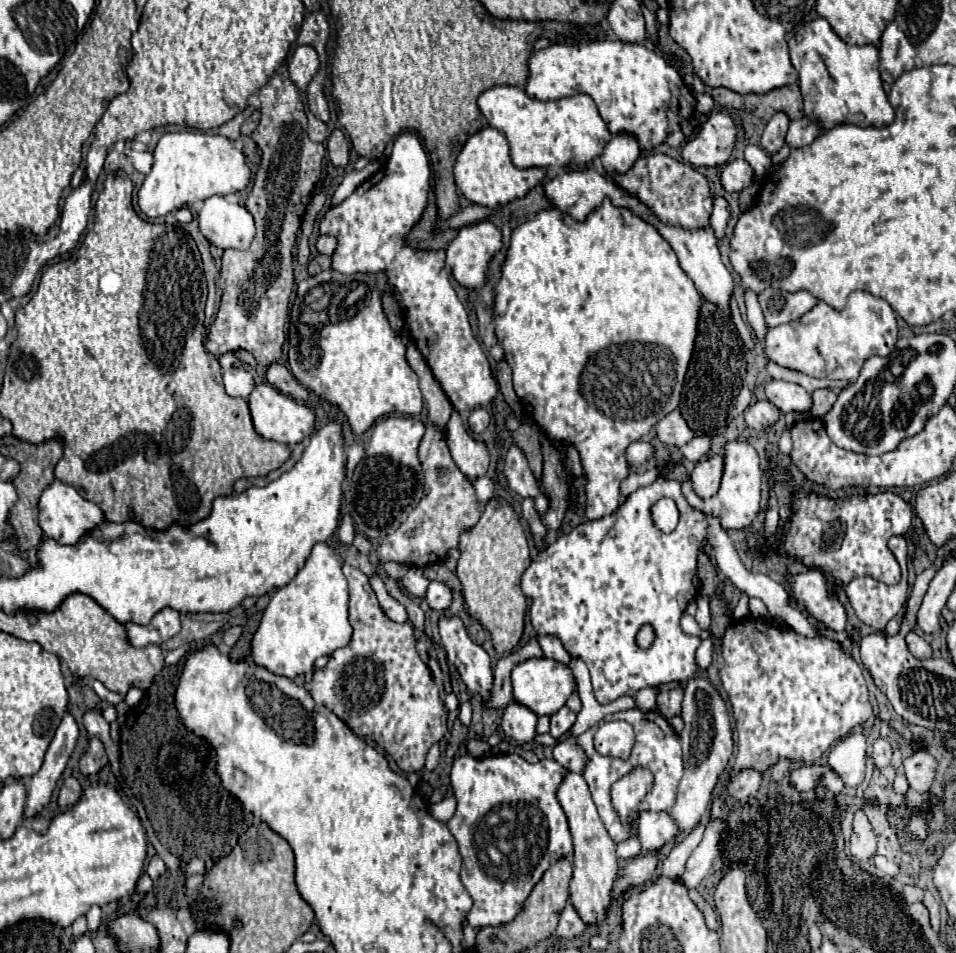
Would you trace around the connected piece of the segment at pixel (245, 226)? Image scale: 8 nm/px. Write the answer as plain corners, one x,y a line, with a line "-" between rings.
210,196
204,200
198,222
202,234
220,248
236,248
246,250
254,240
254,218
252,214
240,206
232,204
222,196

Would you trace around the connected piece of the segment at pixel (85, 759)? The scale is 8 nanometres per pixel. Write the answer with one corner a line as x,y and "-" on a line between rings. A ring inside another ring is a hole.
92,738
90,744
88,744
88,752
82,756
80,760
80,772
84,776
90,776
90,774
98,774
100,768
108,762
106,758
106,752
104,752
104,746
98,738

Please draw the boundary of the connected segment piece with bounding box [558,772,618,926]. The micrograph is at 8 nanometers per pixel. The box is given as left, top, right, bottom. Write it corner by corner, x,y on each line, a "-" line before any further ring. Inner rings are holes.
568,772
558,790
558,800
568,816
570,832
574,838
574,874
570,880
570,902
586,926
604,926
608,918
608,908
612,904
612,888
618,876
616,842
604,828
598,810
592,802
588,784
580,774

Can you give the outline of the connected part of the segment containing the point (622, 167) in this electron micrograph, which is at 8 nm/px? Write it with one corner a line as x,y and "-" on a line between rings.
616,134
604,148
600,160
602,166
608,172
628,172
632,168
632,164
636,162
636,158
640,156
640,148
638,142
632,134

